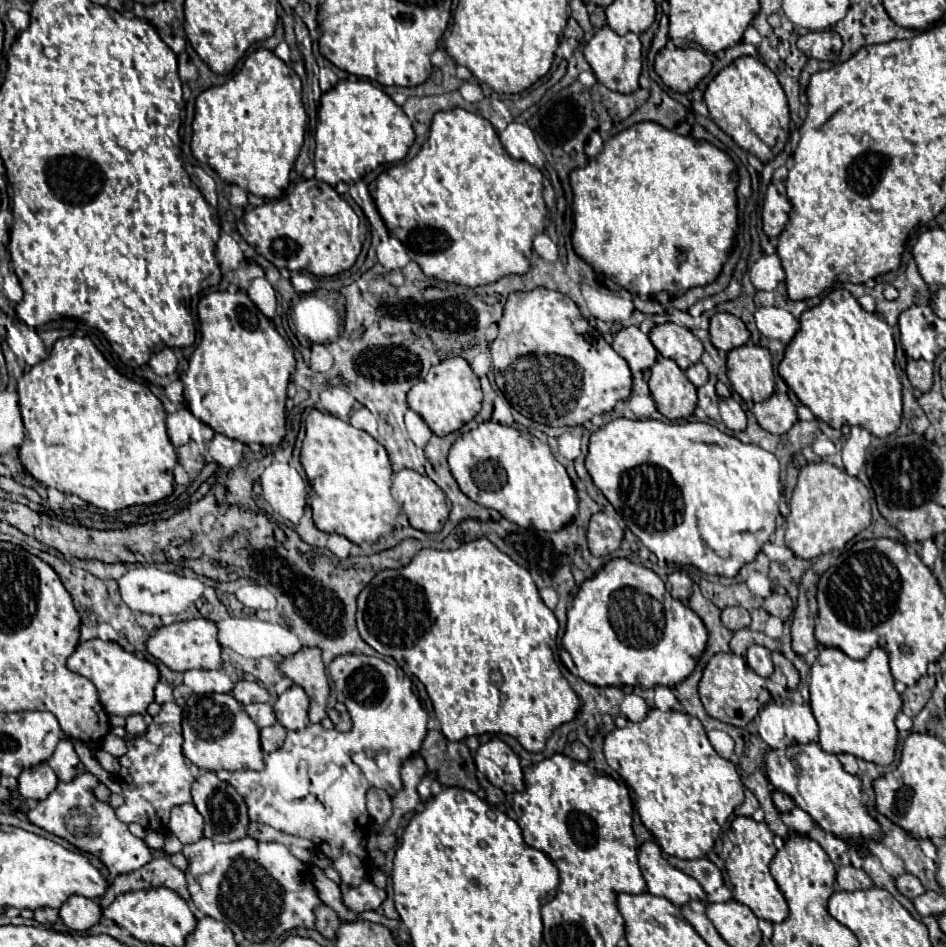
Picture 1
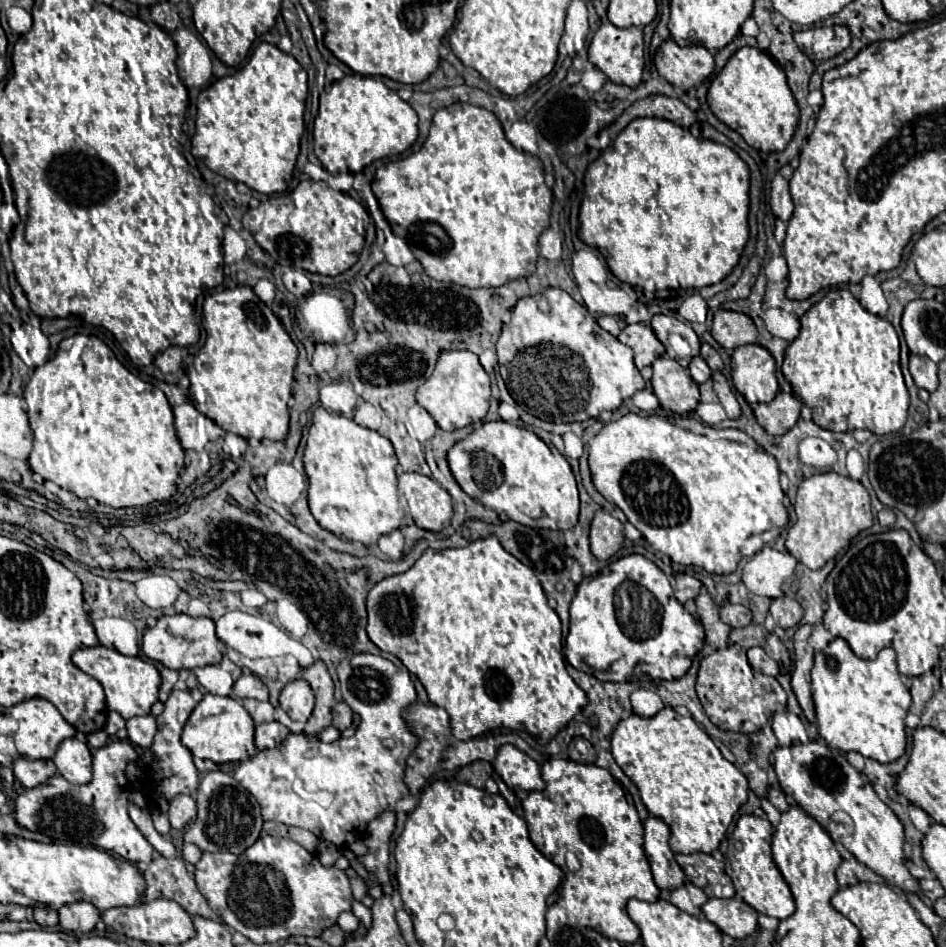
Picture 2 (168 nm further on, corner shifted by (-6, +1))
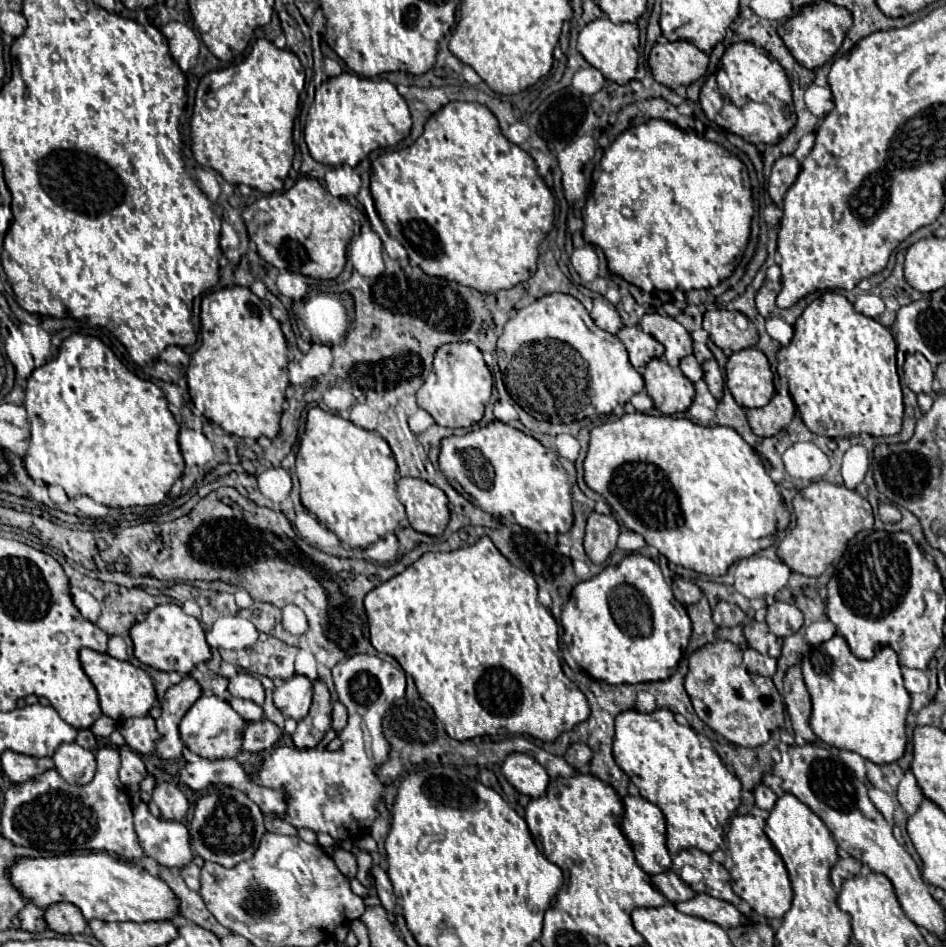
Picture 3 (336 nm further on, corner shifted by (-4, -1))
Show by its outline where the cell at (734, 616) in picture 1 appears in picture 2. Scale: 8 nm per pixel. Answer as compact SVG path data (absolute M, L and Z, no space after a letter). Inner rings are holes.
M726 604L720 608L720 618L732 628L744 628L752 624L752 612L740 604Z

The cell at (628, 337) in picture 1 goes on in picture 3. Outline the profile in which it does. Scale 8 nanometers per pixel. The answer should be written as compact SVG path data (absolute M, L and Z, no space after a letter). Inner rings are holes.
M624 326L616 336L624 342L634 368L646 366L652 358L660 358L664 354L664 346L650 334L644 334L640 326Z

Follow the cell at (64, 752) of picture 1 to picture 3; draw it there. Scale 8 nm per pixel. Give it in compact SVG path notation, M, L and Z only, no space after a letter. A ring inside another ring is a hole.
M76 742L62 744L56 754L54 754L54 764L58 774L68 782L68 784L88 784L94 774L96 774L96 760L94 752L78 746Z

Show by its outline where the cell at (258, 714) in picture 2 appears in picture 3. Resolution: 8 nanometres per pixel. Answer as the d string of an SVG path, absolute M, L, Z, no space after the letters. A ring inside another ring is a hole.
M232 698L230 706L246 720L246 722L254 722L254 720L262 720L264 712L258 704L254 704L252 700L244 700L244 698Z

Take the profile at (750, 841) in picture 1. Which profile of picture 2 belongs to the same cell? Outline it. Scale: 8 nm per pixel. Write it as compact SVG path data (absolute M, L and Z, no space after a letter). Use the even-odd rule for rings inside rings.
M746 814L738 818L736 828L732 832L734 854L730 858L730 868L732 868L730 878L734 882L736 896L740 896L746 904L750 904L760 914L784 920L794 914L796 906L794 906L794 898L788 884L784 882L780 870L776 868L772 860L772 850L770 850L772 834L774 834L774 828L766 818L760 818L754 814Z

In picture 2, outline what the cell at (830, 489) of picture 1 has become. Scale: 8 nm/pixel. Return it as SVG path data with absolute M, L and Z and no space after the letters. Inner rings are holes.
M822 472L806 478L798 486L798 496L794 502L796 524L788 530L786 548L788 552L810 570L822 568L830 558L834 558L856 534L870 528L874 516L870 512L868 490L848 476L836 472Z

